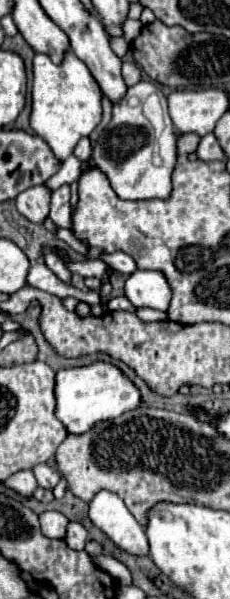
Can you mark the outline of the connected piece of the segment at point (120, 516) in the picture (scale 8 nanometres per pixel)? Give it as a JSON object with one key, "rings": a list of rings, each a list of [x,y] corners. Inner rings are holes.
{"rings":[[[98,492],[88,510],[90,520],[122,550],[128,554],[148,556],[148,540],[144,528],[128,512],[126,504],[112,492]]]}

